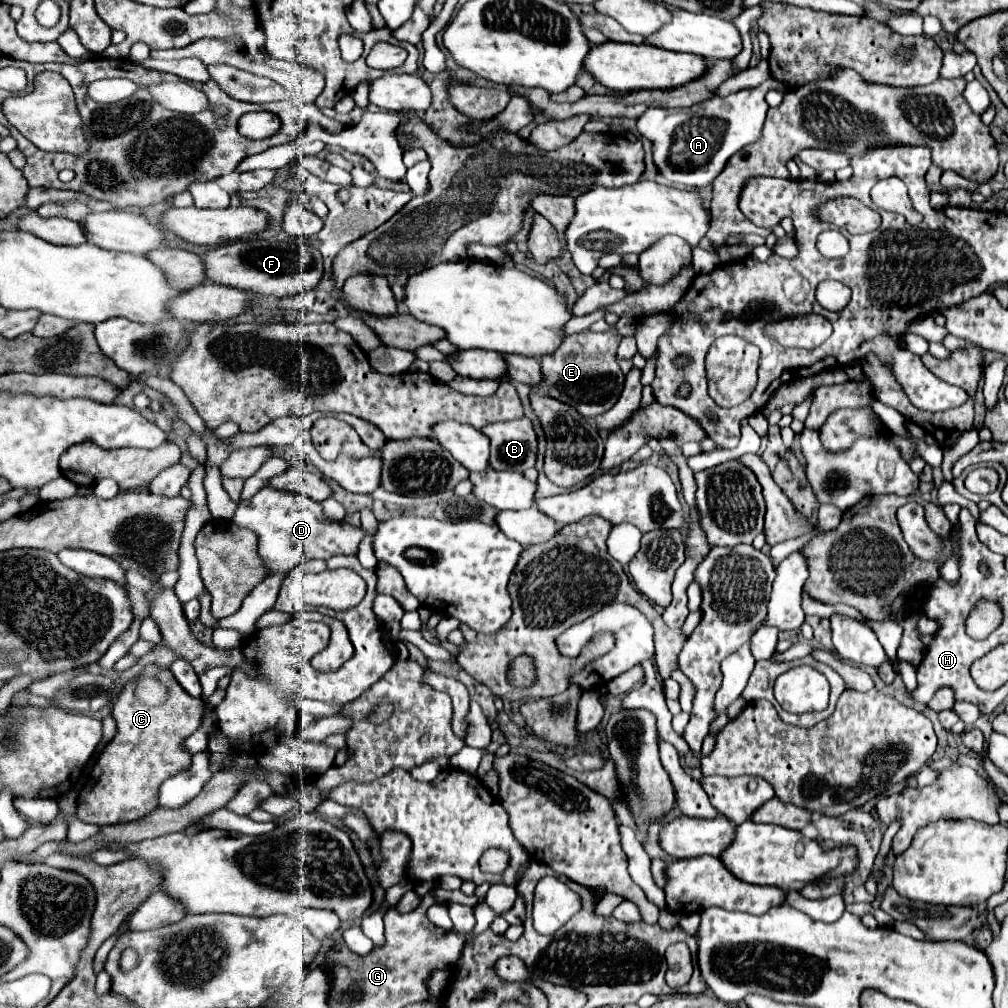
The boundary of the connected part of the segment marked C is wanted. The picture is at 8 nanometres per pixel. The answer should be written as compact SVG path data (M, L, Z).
M156 664L146 666L136 678L136 684L132 683L133 681L128 682L112 702L112 718L116 720L118 732L112 738L112 742L108 742L106 748L100 752L90 773L89 777L98 777L98 780L90 787L85 787L78 796L76 816L88 824L96 826L122 824L140 820L142 816L148 816L148 812L152 814L156 808L158 786L166 778L176 776L190 768L190 754L182 748L182 742L200 728L204 716L204 702L200 698L192 698L190 694L186 694L172 676L172 672Z

